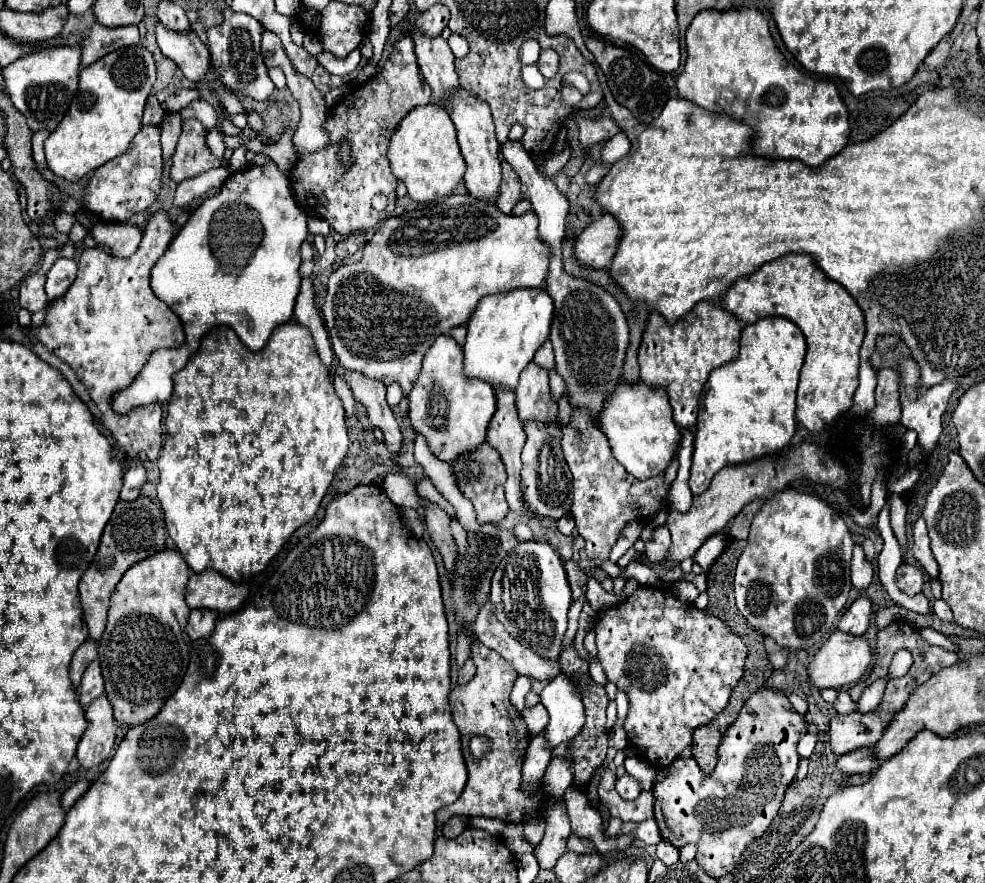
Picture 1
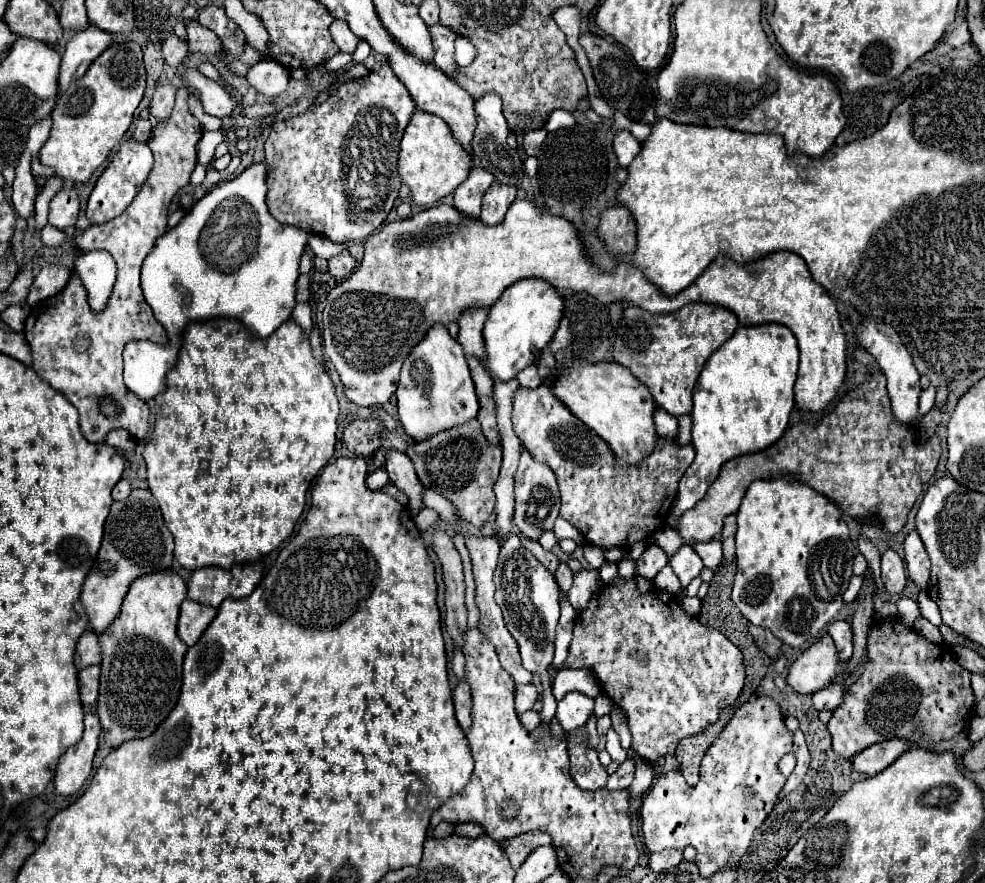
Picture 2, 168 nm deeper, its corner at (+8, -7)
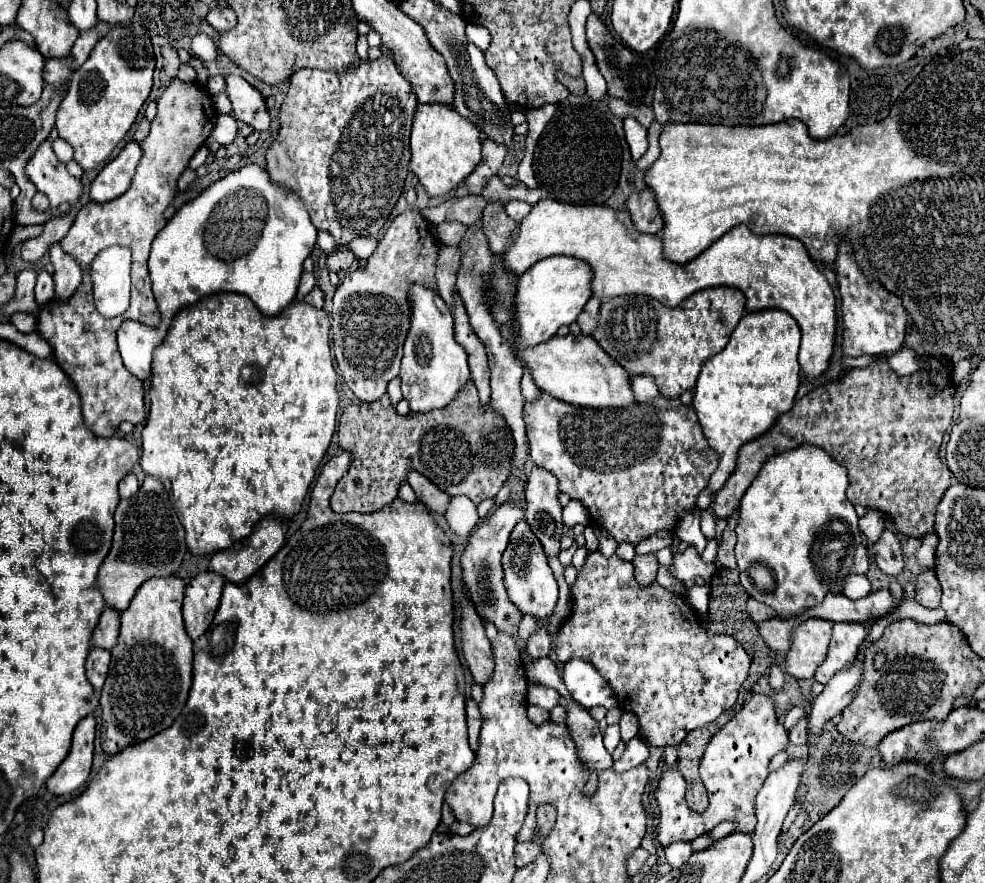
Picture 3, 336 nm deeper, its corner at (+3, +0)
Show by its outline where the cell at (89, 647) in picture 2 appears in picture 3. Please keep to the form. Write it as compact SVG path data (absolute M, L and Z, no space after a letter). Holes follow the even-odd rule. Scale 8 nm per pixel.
M105 606L91 634L91 646L111 650L117 644L117 636L119 636L119 614L113 612L109 606Z

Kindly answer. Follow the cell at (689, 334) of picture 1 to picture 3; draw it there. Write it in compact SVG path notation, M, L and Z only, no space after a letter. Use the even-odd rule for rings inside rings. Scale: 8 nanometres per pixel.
M727 286L719 288L707 288L691 294L681 306L667 308L661 302L647 298L647 296L623 296L623 298L611 298L603 302L601 308L601 324L597 326L597 334L593 338L599 342L599 346L621 366L627 368L627 372L633 374L649 374L655 378L659 392L667 398L679 398L683 392L693 390L697 376L701 372L701 366L715 354L719 354L733 328L745 314L745 296Z

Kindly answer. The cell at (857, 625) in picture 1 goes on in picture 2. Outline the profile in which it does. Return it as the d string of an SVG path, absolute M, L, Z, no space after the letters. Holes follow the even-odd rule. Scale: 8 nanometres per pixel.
M834 621L828 627L828 633L834 639L836 651L840 655L840 663L846 663L850 659L850 655L852 655L852 627L850 627L850 623L846 623L846 621Z

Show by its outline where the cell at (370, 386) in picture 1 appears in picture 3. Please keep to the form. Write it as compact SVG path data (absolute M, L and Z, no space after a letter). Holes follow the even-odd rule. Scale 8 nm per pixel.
M409 472L407 474L407 482L411 484L411 488L415 490L417 494L417 500L423 502L431 512L437 512L437 514L443 514L451 496L441 492L433 482L429 482L423 474L419 472Z

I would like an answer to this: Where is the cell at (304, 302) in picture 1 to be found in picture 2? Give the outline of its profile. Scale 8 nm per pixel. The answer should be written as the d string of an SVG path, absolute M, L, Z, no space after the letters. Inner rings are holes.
M298 303L298 305L294 307L294 311L292 311L292 319L294 319L296 323L300 323L300 327L302 327L306 333L310 333L310 329L312 329L312 309L310 309L308 303Z

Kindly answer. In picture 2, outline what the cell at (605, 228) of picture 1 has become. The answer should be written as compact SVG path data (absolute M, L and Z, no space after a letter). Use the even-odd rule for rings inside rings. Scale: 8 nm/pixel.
M624 205L610 207L602 213L598 237L608 245L608 251L614 255L632 255L636 249L636 219Z

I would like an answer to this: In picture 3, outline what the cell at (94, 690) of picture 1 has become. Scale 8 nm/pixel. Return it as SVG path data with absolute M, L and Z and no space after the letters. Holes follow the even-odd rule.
M91 648L89 656L87 656L87 666L85 666L87 678L89 678L91 686L95 688L95 692L99 692L103 688L103 682L105 682L107 670L109 670L109 660L111 660L111 654L101 648Z

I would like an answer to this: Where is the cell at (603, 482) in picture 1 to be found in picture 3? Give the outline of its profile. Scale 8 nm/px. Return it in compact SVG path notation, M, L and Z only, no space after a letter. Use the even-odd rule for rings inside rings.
M541 392L537 400L525 404L523 416L533 464L553 472L559 480L559 490L589 510L591 526L607 530L617 542L637 546L657 530L671 530L677 520L695 506L699 492L717 468L717 456L705 440L693 406L683 406L681 400L659 396L653 404L637 402L627 412L601 412L571 406Z

